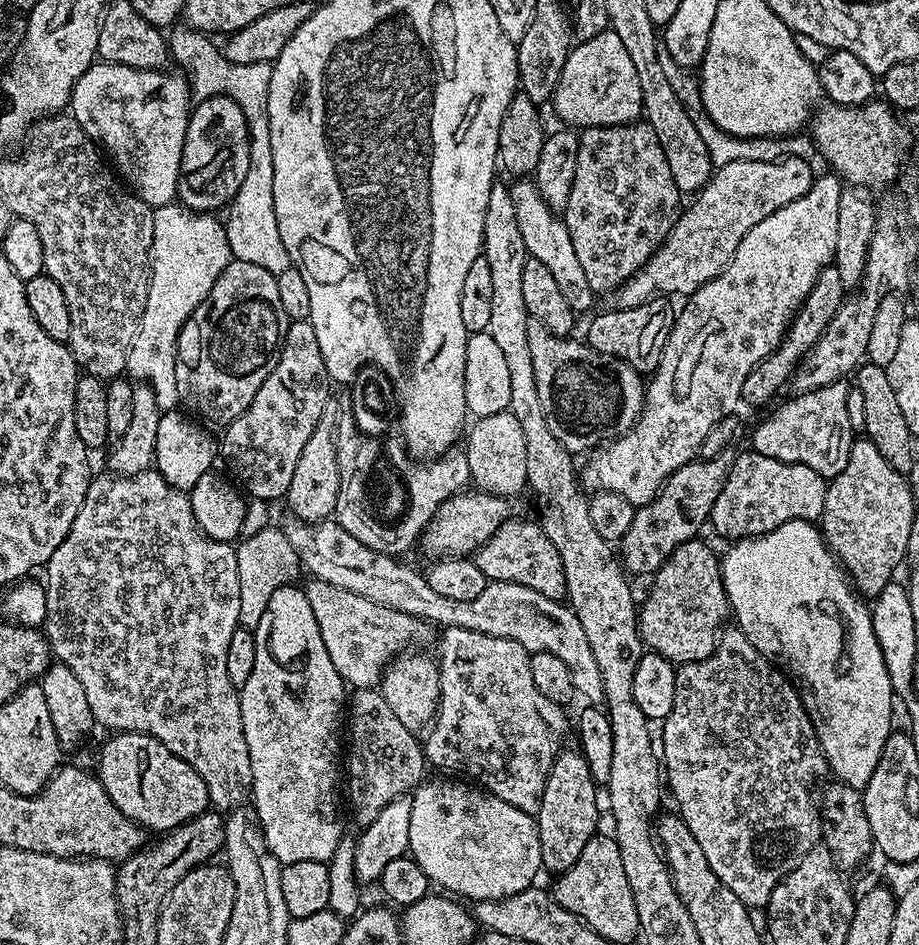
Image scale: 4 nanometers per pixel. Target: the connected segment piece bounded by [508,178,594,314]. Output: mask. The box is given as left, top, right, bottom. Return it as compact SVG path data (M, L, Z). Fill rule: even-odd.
M516 178L511 181L508 193L514 202L518 230L522 233L524 249L529 257L538 262L543 262L554 274L558 281L566 302L570 302L572 311L583 314L592 304L594 293L590 282L586 282L586 273L582 271L582 265L578 263L578 254L574 254L574 242L570 242L570 230L564 225L563 219L552 211L550 206L542 198L542 194L536 189L535 183L528 178Z

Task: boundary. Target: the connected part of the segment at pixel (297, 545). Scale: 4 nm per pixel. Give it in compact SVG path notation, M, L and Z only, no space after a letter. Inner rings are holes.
M291 514L285 517L284 521L279 521L278 527L297 551L301 565L307 571L309 568L315 579L330 582L330 586L338 586L342 590L350 590L362 598L370 598L370 602L378 602L378 606L402 610L433 626L474 630L494 638L510 638L528 649L529 653L554 654L562 658L566 666L570 666L570 678L574 678L576 696L585 696L588 699L585 701L592 706L604 704L602 670L598 670L598 661L590 650L590 642L586 642L582 622L578 622L567 603L546 598L538 594L538 590L530 590L530 586L505 580L489 580L486 590L482 590L478 598L470 598L470 602L458 602L455 598L446 598L430 590L430 582L423 571L415 572L410 565L399 564L394 557L388 556L387 551L370 550L370 546L358 542L358 538L342 530L335 519L307 524Z

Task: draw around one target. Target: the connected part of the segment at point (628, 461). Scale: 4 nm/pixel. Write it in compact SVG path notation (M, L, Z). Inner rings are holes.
M835 174L827 175L817 175L813 179L811 190L806 194L802 194L802 198L782 206L782 210L774 210L774 214L770 214L770 218L762 218L762 222L758 222L758 226L754 226L754 230L750 230L750 234L746 234L746 238L742 238L742 242L738 242L738 250L734 254L734 258L730 258L728 265L713 280L706 282L698 291L693 292L691 296L683 301L684 309L681 312L679 309L675 313L672 329L668 335L666 346L660 355L658 366L655 372L651 373L644 389L644 409L640 412L640 419L624 436L617 436L611 442L597 447L587 457L589 460L585 462L584 468L582 464L578 472L578 479L585 489L595 490L596 492L612 491L614 494L620 494L622 498L626 498L636 507L650 503L659 494L660 487L667 484L670 477L678 469L697 459L702 446L702 438L706 438L708 431L714 427L714 422L718 422L726 414L737 411L736 403L738 405L741 403L742 386L746 382L746 378L754 369L759 368L764 359L780 345L780 341L784 339L789 331L790 325L796 313L800 311L804 300L815 289L818 274L823 268L829 267L835 261L836 243L838 242L838 200L842 198L842 190L845 185L842 183L841 177Z

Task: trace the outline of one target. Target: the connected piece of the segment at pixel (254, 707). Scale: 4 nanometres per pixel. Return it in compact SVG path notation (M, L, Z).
M290 583L274 590L254 635L254 670L250 670L250 678L238 688L242 730L246 734L252 771L250 800L264 829L268 849L281 866L294 862L325 863L331 860L342 839L340 800L336 797L336 759L339 756L341 759L342 744L340 748L340 736L336 731L342 728L346 685L338 670L334 670L330 654L326 654L318 618L314 618L314 610L310 610L303 587Z

